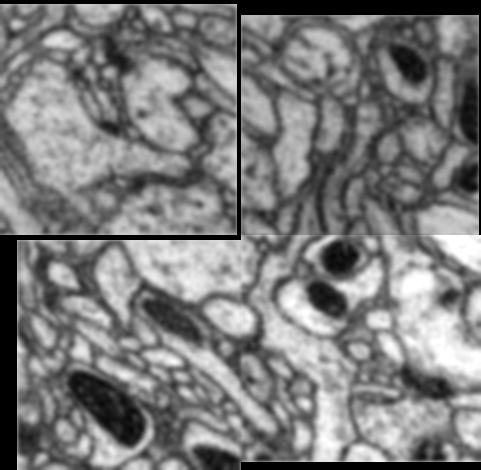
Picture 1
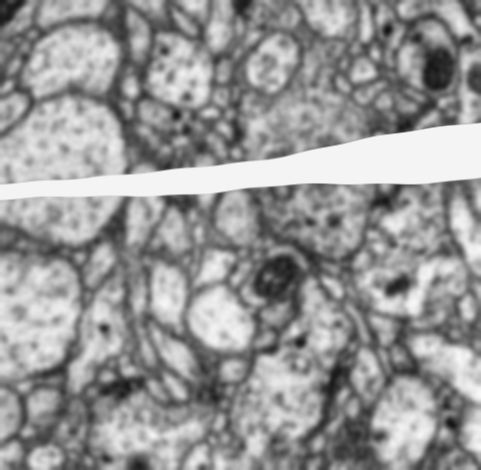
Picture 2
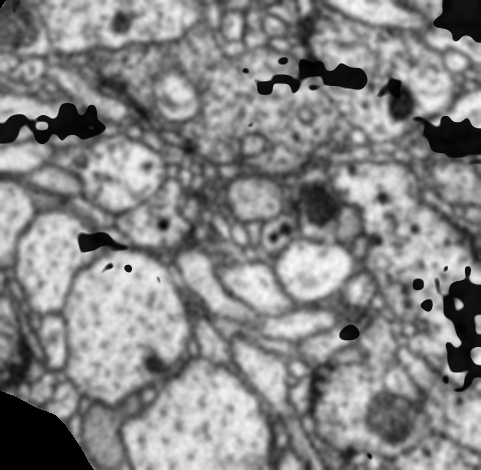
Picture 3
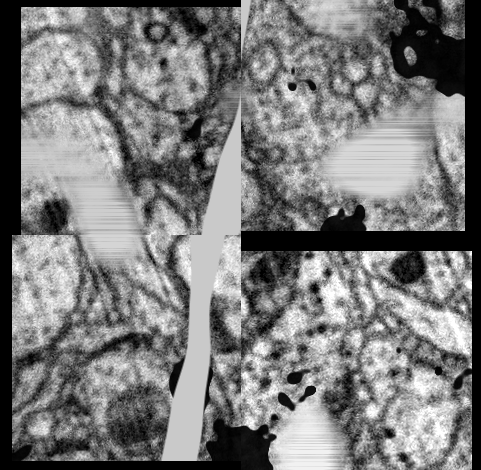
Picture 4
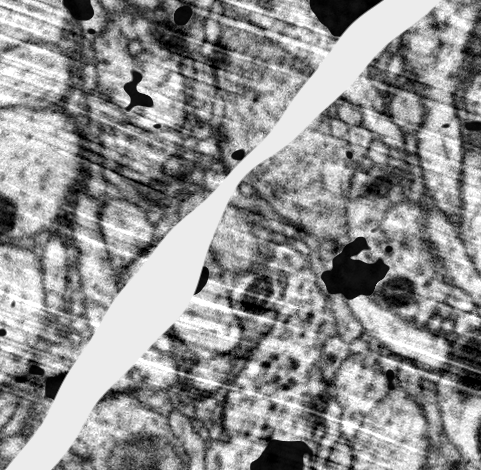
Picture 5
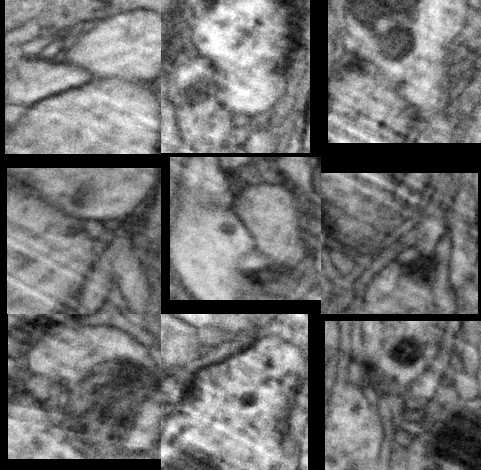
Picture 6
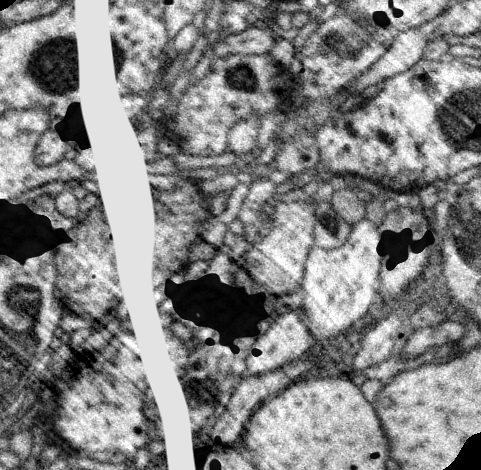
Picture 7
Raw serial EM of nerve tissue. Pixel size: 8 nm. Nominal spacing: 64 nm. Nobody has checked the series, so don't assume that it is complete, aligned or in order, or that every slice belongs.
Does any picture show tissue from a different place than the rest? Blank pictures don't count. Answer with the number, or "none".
1

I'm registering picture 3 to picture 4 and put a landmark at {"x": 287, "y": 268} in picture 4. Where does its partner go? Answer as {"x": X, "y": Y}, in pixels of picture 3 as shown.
{"x": 329, "y": 202}

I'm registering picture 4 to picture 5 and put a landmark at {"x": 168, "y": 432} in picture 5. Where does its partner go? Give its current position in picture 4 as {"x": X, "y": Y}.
{"x": 164, "y": 379}

